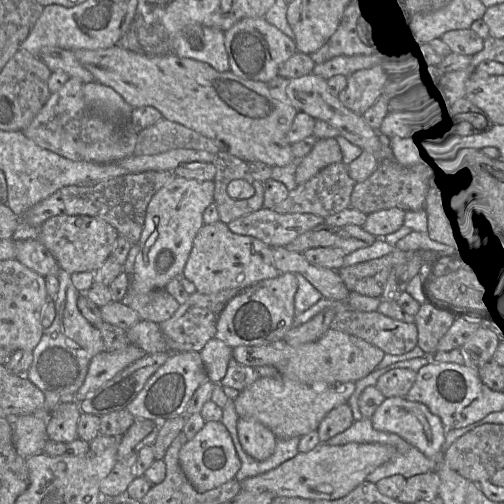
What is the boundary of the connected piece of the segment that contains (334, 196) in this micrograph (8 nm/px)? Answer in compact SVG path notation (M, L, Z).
M343 161L333 163L290 191L287 198L273 209L281 214L311 213L326 218L350 207L355 184L349 174L349 165Z

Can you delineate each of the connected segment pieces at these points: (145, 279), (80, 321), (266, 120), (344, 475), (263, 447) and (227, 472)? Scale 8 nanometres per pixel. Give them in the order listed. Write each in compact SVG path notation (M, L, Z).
M179 176L166 183L151 199L146 211L134 272L131 276L134 293L145 294L165 288L182 273L192 250L193 241L204 225L203 213L214 202L214 181L198 181Z
M61 269L57 278L59 290L53 300L56 316L53 323L44 329L41 340L33 349L33 361L25 377L43 392L54 391L65 399L73 399L86 378L91 359L105 352L105 347L98 329L77 307L81 292L73 285L70 274Z
M116 45L107 49L97 50L78 49L74 50L73 53L79 63L94 76L96 82L111 87L126 101L127 104L133 108L152 106L162 114L163 118L182 124L187 128L202 134L203 136L215 141L222 150L227 151L228 153L246 161L247 163L260 161L269 165L270 167L275 167L286 166L295 160L292 153L292 145L287 140L287 133L290 130L298 111L285 100L273 97L265 82L244 79L236 76L231 71L218 72L205 62L201 62L192 58L181 58L173 53L161 56L144 55L130 51L120 45Z
M381 443L318 444L306 453L299 452L293 458L263 474L240 482L241 490L248 492L270 491L275 496L300 497L314 500L336 500L346 496L366 480L368 474L390 460L396 449Z
M239 417L237 434L243 450L257 461L266 460L275 450L277 438L255 419Z
M221 421L205 422L203 428L180 449L179 463L188 481L199 493L207 492L234 479L241 468L232 438Z

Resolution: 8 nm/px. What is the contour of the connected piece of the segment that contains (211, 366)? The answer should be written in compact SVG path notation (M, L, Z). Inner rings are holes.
M209 340L199 352L203 360L208 379L214 384L220 384L227 373L228 363L233 358L230 346L221 340Z

